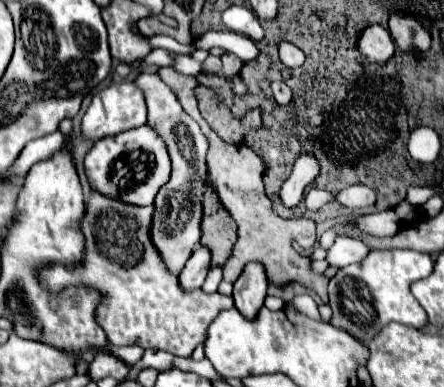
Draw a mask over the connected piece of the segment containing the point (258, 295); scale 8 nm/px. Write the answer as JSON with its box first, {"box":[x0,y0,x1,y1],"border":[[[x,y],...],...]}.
{"box":[234,263,266,319],"border":[[[248,263],[238,281],[234,283],[234,307],[246,319],[256,319],[256,313],[264,305],[266,299],[266,273],[258,263]]]}

